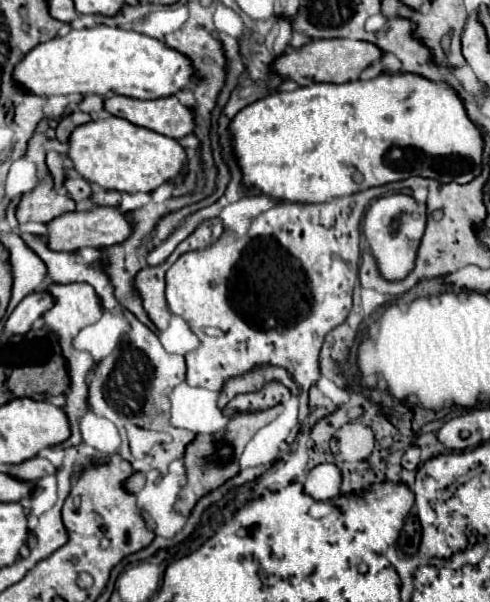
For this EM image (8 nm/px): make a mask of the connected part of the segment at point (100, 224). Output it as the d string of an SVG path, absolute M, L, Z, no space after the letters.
M93 207L89 211L73 211L73 213L63 213L61 217L55 217L53 221L47 223L47 247L51 251L77 251L81 247L109 247L115 243L121 243L129 237L131 227L125 219L125 215L119 213L115 207Z

